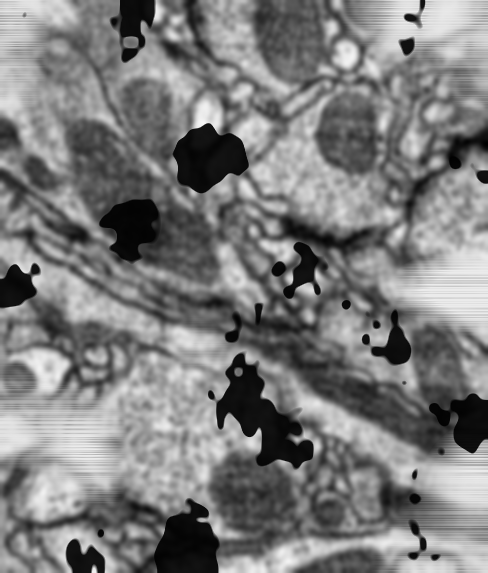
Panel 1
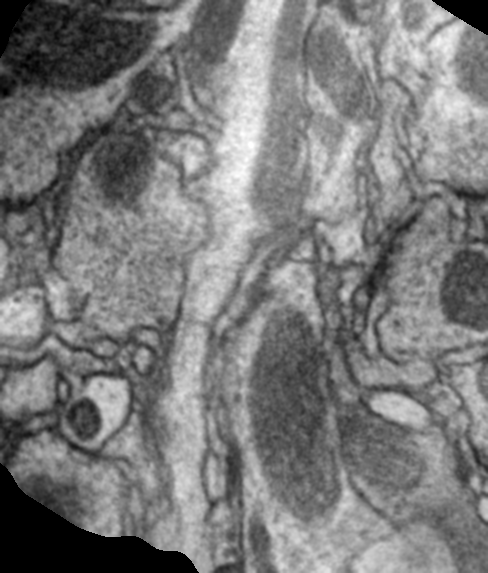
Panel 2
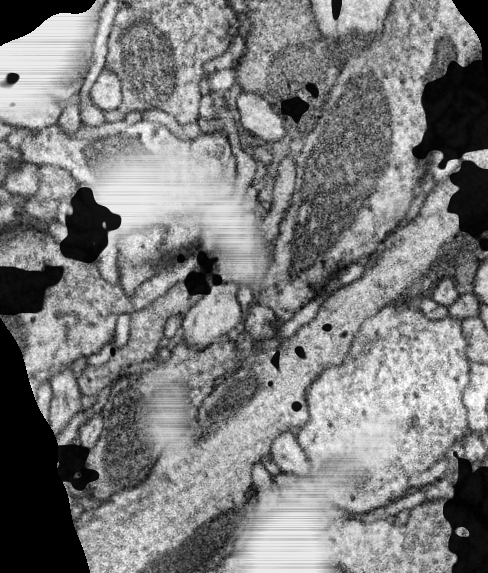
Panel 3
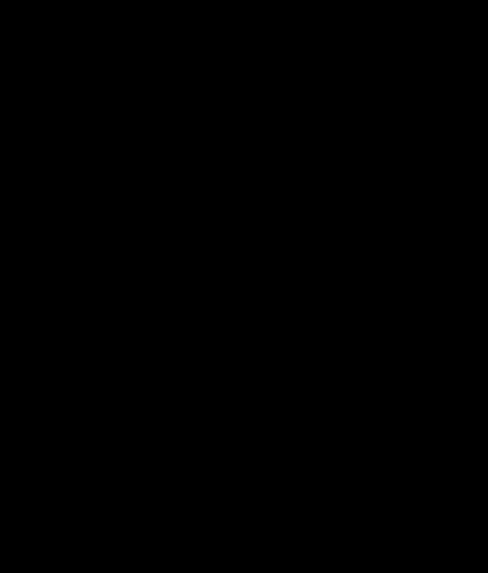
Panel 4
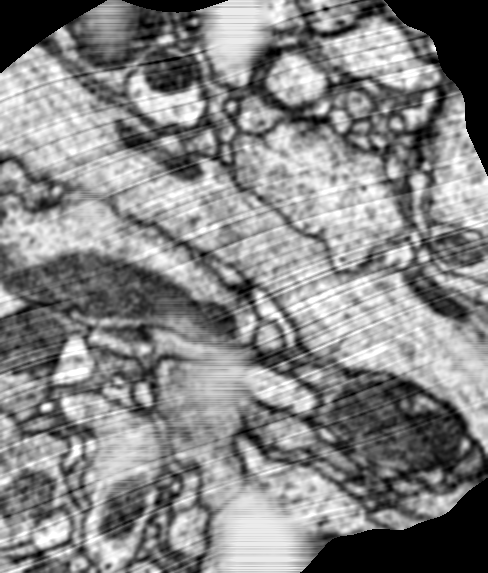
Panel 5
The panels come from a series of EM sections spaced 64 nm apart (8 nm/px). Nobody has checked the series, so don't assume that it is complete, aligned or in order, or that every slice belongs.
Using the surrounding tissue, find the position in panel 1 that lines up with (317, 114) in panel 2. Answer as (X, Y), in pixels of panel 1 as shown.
(397, 379)

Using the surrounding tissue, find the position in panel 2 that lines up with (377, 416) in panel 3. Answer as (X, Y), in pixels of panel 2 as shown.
(124, 227)

